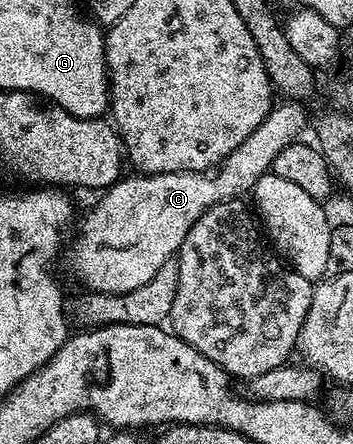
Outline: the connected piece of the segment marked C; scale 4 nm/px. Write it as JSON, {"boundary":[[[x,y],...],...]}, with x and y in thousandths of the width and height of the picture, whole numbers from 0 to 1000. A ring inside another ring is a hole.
{"boundary":[[[816,225],[807,239],[785,236],[759,255],[742,275],[686,320],[686,324],[635,356],[606,387],[524,387],[518,392],[411,392],[385,401],[343,399],[340,408],[309,419],[280,439],[283,446],[261,464],[261,475],[238,491],[227,520],[212,527],[190,565],[193,590],[218,622],[246,642],[252,655],[289,662],[340,662],[368,658],[419,637],[470,595],[470,586],[501,579],[516,541],[527,541],[527,523],[550,514],[550,495],[572,486],[606,459],[677,448],[700,439],[731,414],[742,394],[762,390],[776,351],[799,342],[824,320],[841,318],[861,293],[861,248],[847,227]]]}

